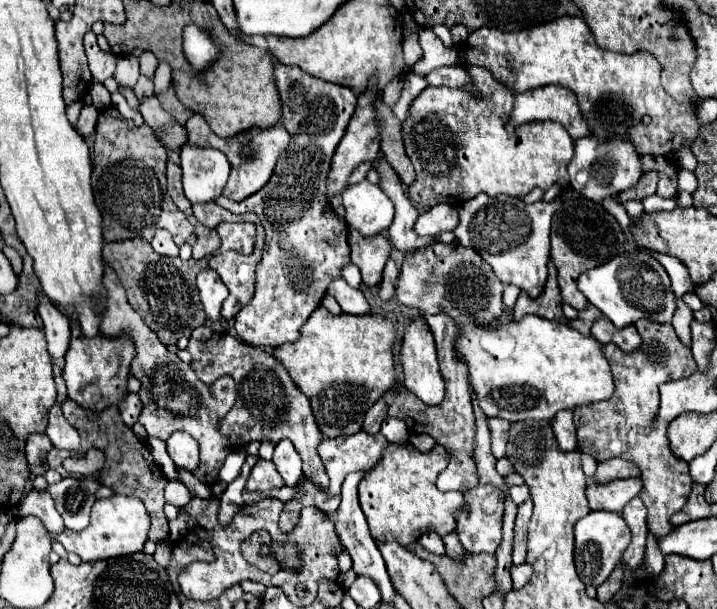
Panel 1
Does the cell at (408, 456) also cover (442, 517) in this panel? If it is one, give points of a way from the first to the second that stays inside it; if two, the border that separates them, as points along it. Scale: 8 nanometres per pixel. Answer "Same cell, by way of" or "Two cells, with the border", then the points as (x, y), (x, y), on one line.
Same cell, by way of (421, 476), (439, 506)

